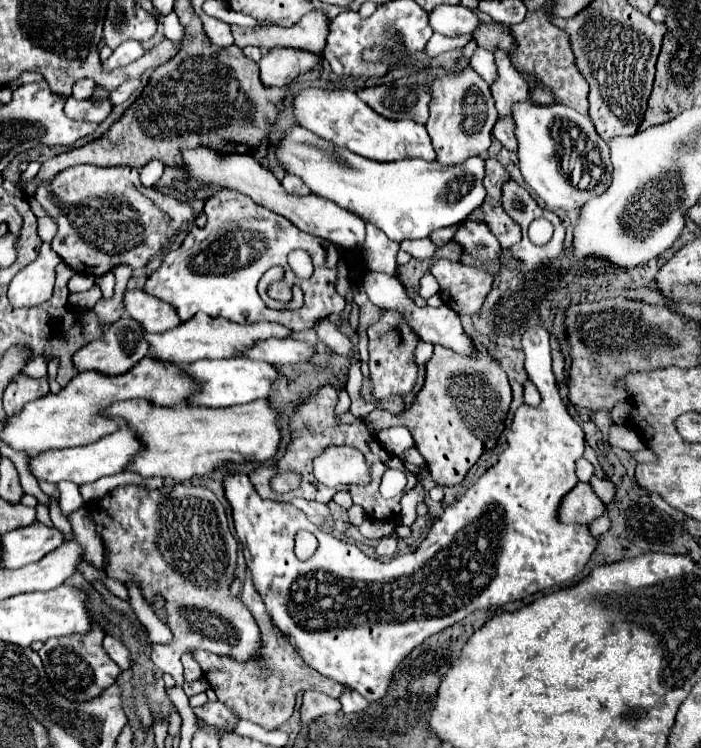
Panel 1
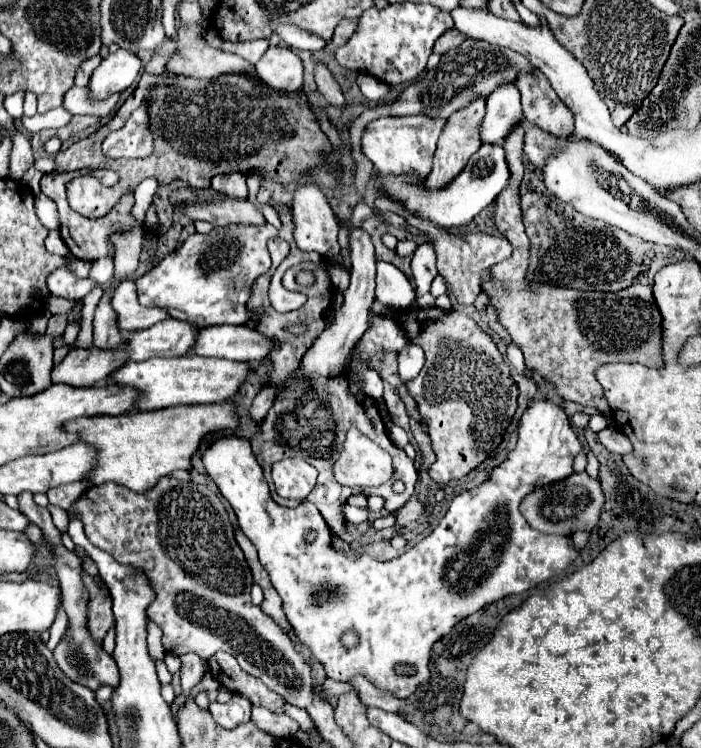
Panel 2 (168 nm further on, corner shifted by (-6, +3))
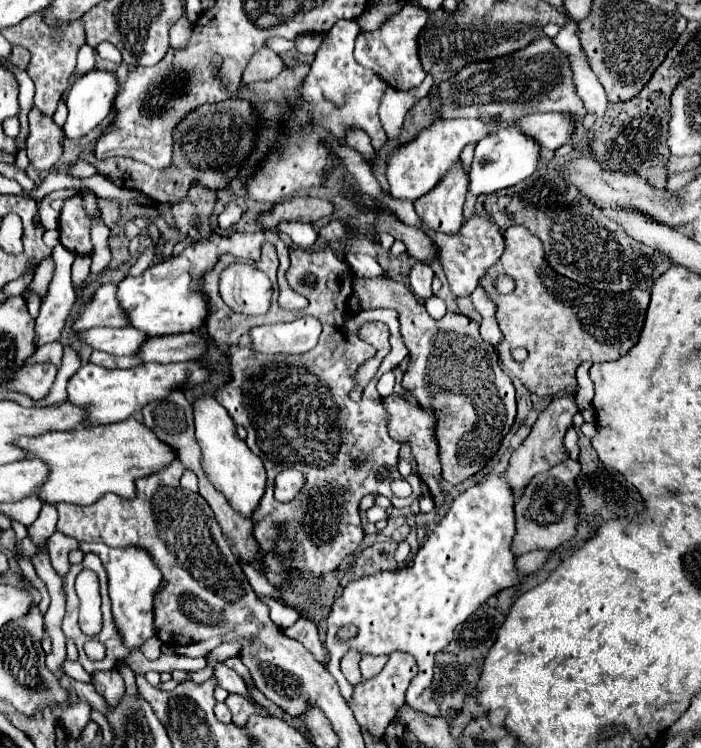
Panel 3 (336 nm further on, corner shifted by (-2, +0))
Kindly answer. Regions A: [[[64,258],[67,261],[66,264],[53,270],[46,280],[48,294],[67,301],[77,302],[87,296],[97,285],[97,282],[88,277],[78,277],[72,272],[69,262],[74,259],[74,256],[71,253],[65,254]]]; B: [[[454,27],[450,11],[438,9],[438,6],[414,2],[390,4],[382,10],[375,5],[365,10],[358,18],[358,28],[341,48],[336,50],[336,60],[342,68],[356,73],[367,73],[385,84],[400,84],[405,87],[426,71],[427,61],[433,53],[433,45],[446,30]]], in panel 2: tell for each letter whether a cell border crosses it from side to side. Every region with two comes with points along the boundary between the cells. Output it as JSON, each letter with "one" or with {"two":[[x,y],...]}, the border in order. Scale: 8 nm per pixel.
{"A":"one","B":"one"}

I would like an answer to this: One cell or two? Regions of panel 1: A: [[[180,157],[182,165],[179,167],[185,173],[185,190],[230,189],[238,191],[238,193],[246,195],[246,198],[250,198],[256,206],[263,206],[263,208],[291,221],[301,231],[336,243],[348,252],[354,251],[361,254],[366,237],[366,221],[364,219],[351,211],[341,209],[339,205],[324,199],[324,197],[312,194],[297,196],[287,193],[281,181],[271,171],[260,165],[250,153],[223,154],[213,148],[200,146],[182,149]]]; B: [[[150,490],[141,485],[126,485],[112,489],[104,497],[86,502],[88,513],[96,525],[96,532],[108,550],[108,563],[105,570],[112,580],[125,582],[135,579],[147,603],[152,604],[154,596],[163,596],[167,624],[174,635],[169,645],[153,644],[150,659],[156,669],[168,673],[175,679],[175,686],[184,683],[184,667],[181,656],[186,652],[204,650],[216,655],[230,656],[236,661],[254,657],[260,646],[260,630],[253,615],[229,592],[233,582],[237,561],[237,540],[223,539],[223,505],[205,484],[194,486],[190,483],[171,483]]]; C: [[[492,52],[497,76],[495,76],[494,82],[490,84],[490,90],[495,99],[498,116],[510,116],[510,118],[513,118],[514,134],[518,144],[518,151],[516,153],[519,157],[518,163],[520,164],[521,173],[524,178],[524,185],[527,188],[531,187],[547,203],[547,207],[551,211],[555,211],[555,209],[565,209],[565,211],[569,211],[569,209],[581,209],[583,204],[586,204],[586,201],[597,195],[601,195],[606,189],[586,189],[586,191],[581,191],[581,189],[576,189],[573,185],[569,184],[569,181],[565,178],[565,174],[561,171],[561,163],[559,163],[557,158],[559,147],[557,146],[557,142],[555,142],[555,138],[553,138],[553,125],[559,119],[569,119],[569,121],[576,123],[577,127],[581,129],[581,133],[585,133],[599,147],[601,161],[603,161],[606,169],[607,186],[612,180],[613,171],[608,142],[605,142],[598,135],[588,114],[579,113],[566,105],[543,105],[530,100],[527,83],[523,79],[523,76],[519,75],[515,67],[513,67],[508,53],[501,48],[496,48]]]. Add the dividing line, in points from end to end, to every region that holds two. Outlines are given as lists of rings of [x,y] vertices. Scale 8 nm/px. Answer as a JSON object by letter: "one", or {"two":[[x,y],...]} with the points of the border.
{"A":"one","B":"one","C":{"two":[[529,99],[516,101],[510,107],[510,116]]}}

